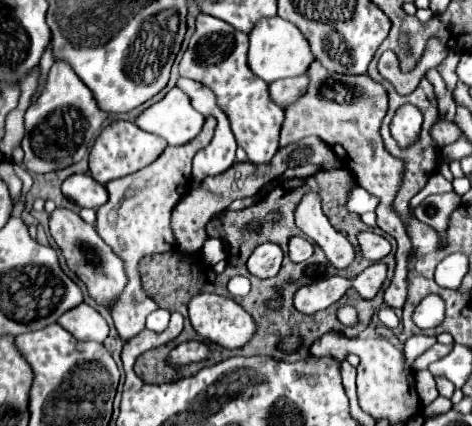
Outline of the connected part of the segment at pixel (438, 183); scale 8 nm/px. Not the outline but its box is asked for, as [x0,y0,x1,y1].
[410,173,453,210]

